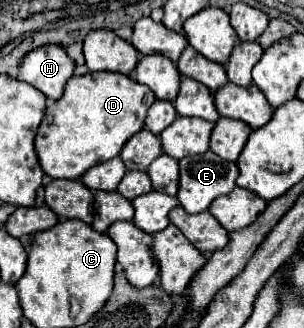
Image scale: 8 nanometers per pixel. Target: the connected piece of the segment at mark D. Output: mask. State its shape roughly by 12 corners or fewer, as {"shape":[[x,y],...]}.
{"shape":[[121,73],[69,79],[35,151],[79,179],[143,129],[155,93]]}

